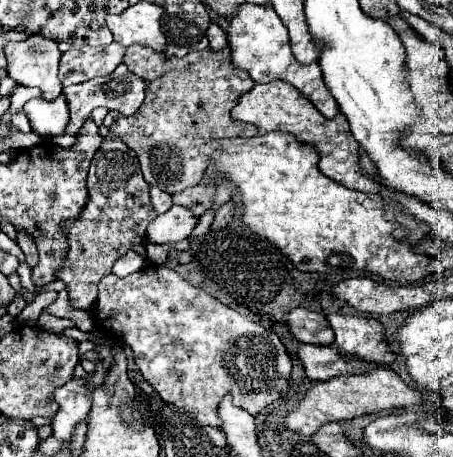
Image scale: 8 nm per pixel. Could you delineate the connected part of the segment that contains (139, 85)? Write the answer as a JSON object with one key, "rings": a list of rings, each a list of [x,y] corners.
{"rings":[[[119,65],[111,75],[107,77],[95,77],[77,85],[69,85],[63,89],[63,95],[67,97],[67,105],[69,105],[69,113],[71,113],[71,121],[67,125],[67,135],[77,135],[79,129],[83,127],[83,123],[89,119],[91,111],[97,107],[107,107],[107,109],[115,109],[123,115],[131,115],[137,111],[137,107],[141,105],[143,97],[145,97],[145,81],[139,79],[135,73],[129,71],[127,65]]]}

